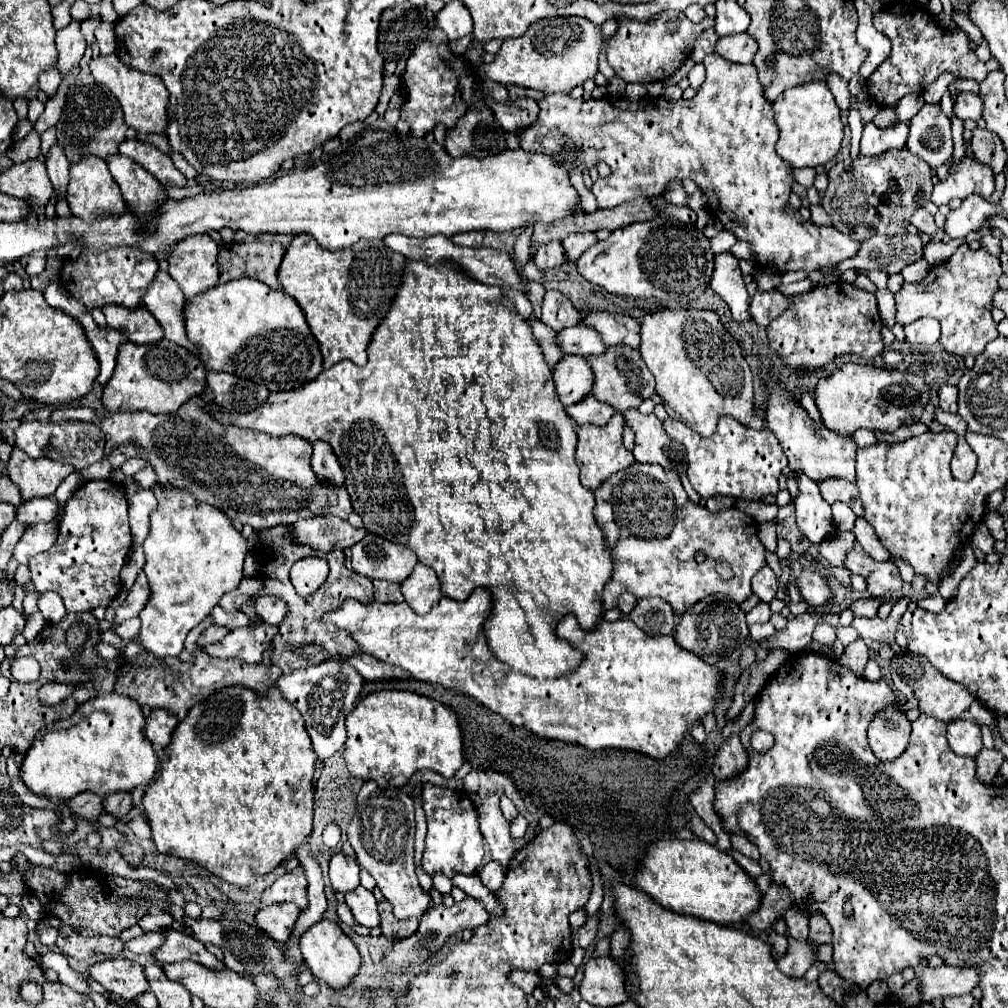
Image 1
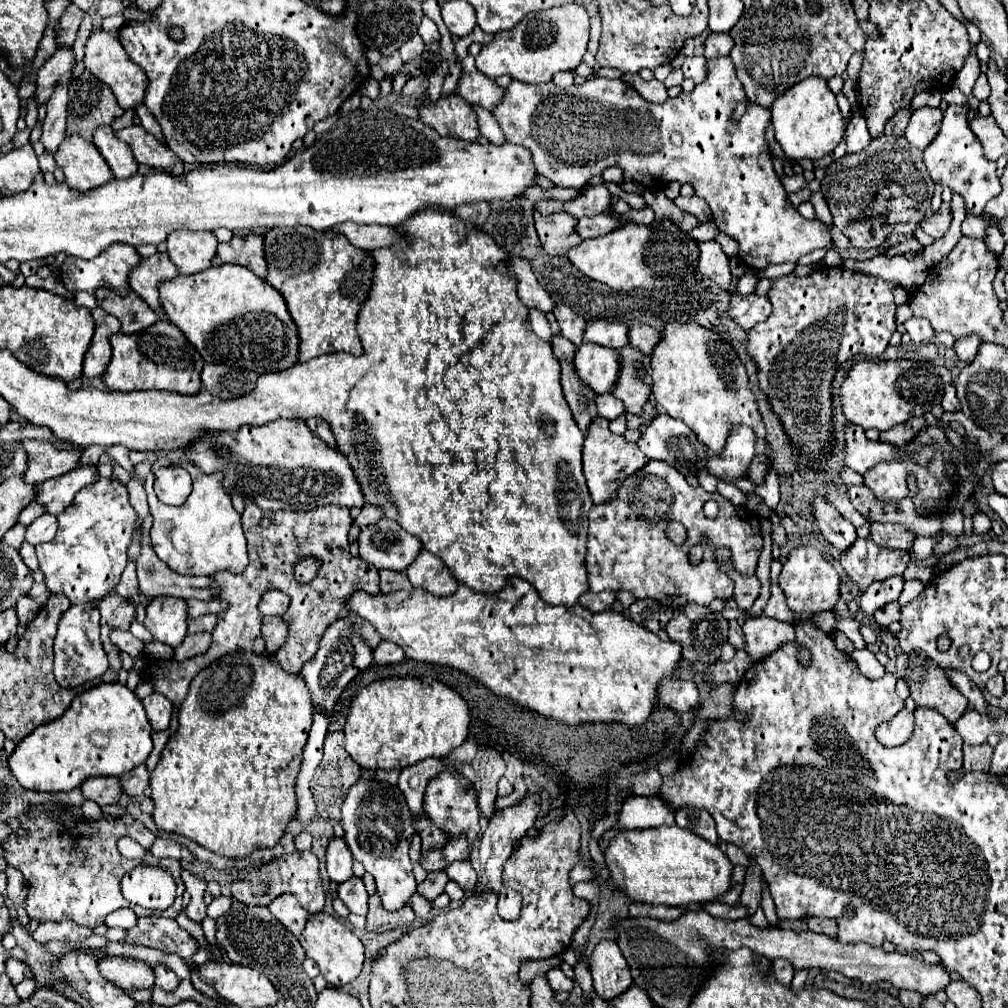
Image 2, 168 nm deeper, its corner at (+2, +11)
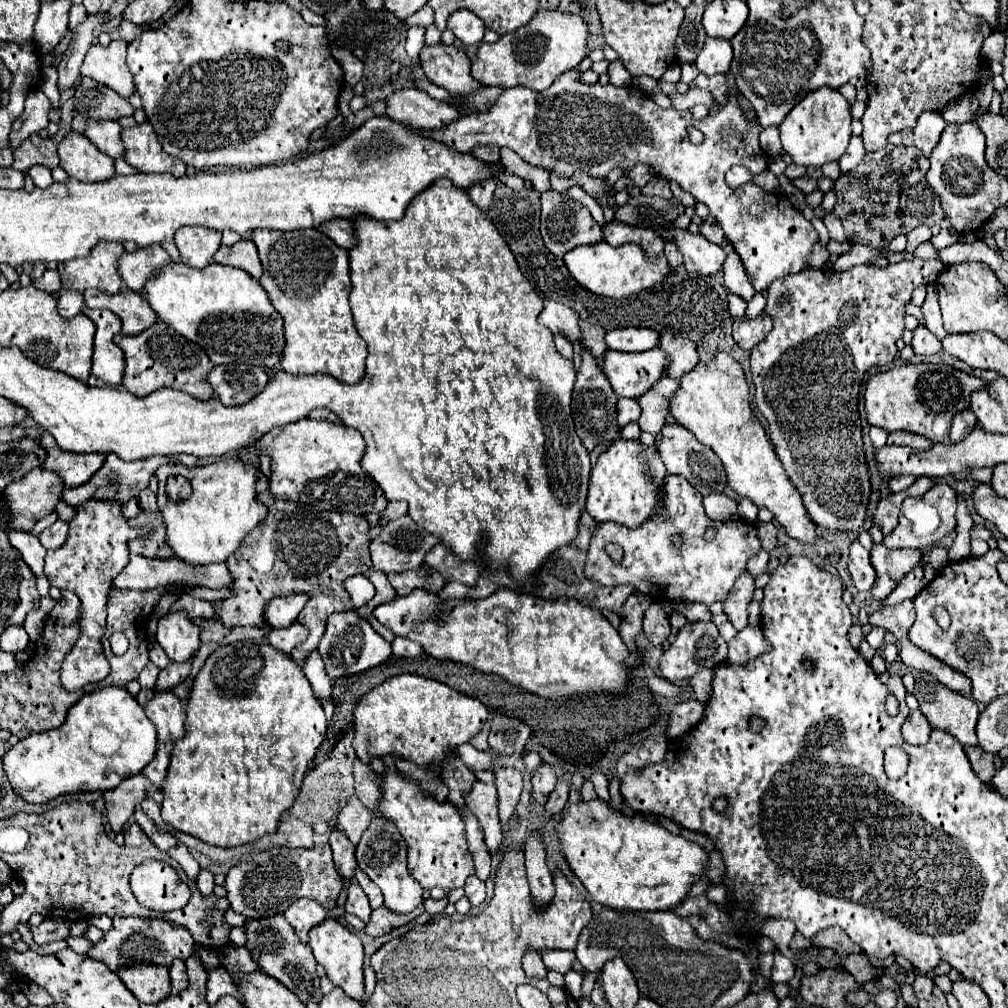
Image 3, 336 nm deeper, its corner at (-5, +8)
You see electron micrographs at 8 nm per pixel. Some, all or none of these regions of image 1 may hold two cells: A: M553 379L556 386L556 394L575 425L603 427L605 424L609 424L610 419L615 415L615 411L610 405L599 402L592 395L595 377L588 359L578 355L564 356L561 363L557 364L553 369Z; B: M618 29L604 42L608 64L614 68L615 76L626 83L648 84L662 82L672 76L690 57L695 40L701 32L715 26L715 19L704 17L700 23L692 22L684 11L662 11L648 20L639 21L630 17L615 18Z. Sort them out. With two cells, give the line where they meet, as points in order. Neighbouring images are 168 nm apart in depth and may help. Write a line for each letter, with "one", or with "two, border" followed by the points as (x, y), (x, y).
A: two, border (591, 393), (580, 401), (565, 407)
B: one

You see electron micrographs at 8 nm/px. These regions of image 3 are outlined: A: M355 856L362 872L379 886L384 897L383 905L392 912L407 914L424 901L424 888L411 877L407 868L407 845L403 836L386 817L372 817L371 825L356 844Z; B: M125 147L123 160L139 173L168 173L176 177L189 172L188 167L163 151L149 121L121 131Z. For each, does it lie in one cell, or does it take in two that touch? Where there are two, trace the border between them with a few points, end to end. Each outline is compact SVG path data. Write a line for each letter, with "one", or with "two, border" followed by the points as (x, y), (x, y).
A: one
B: one

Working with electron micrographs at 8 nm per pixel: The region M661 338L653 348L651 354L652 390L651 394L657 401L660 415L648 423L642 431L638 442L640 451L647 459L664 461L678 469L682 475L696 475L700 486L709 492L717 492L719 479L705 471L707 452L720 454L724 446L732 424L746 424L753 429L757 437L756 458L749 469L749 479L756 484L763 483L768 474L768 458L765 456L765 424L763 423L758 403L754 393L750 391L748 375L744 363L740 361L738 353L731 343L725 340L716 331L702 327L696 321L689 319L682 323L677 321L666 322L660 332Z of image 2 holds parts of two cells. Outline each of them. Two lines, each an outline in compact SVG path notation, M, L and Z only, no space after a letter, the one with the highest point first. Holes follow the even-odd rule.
M689 319L682 323L677 321L666 322L660 332L661 338L653 348L651 354L652 390L651 394L657 401L657 408L674 419L682 420L689 429L692 429L698 440L713 454L720 454L732 424L746 424L753 429L757 437L756 458L749 469L749 479L756 484L763 483L768 474L768 458L765 456L765 424L763 423L758 403L754 393L750 391L748 375L744 363L740 361L738 353L731 343L725 340L716 331L702 327L696 321Z
M660 412L654 419L648 423L648 426L642 431L638 442L636 442L640 451L646 455L647 459L664 461L678 469L682 475L696 475L700 486L709 492L717 492L719 479L713 477L705 471L707 462L707 448L702 444L692 429L689 429L680 419L674 419L671 415Z

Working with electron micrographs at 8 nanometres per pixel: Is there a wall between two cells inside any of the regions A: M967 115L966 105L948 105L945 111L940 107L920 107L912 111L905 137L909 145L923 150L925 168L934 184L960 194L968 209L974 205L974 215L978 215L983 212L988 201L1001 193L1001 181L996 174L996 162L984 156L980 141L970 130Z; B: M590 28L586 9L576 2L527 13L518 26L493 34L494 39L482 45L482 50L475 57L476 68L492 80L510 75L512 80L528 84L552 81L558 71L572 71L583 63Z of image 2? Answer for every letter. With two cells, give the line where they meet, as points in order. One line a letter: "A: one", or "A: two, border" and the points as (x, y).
A: two, border (943, 111), (939, 130), (923, 150)
B: one

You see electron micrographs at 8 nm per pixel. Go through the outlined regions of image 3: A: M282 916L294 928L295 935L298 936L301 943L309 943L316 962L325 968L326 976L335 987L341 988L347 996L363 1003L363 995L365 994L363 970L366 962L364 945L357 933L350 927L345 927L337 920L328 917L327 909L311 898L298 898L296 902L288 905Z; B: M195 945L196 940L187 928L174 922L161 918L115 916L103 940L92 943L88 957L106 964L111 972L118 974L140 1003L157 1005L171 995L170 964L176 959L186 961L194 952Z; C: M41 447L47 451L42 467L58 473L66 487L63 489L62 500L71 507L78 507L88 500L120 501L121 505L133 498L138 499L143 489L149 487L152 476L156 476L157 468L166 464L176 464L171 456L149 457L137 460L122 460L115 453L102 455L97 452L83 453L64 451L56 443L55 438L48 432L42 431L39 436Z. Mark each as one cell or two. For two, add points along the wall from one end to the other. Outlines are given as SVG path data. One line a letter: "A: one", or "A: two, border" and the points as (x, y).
A: two, border (327, 916), (309, 931), (309, 942)
B: two, border (167, 969), (157, 964), (138, 963), (121, 967), (115, 972)
C: two, border (107, 455), (102, 464), (85, 483), (74, 487), (66, 487)

